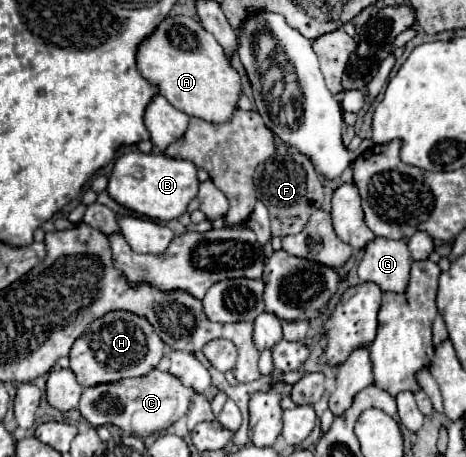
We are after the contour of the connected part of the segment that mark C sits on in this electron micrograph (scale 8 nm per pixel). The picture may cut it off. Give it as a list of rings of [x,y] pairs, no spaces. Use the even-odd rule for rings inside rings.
[[[153,369],[145,377],[131,377],[127,381],[87,387],[79,401],[79,413],[93,427],[113,423],[129,435],[147,437],[155,431],[165,431],[171,423],[179,421],[189,411],[191,397],[193,397],[191,389],[181,385],[181,381],[177,377],[173,377],[171,373]]]

